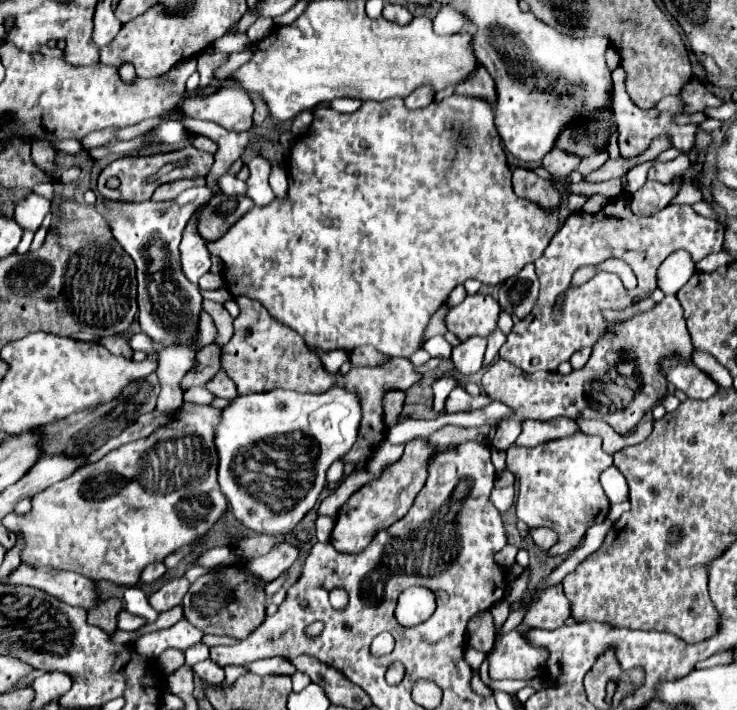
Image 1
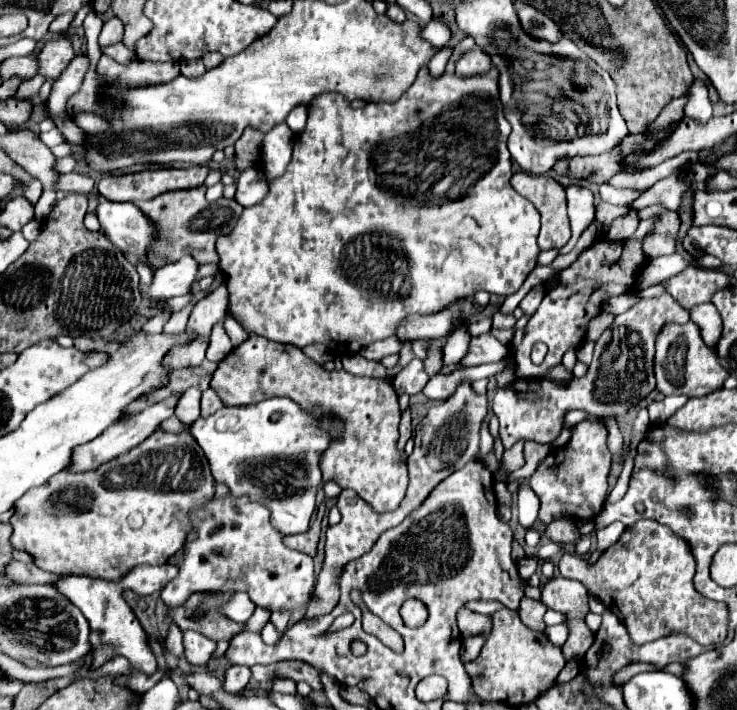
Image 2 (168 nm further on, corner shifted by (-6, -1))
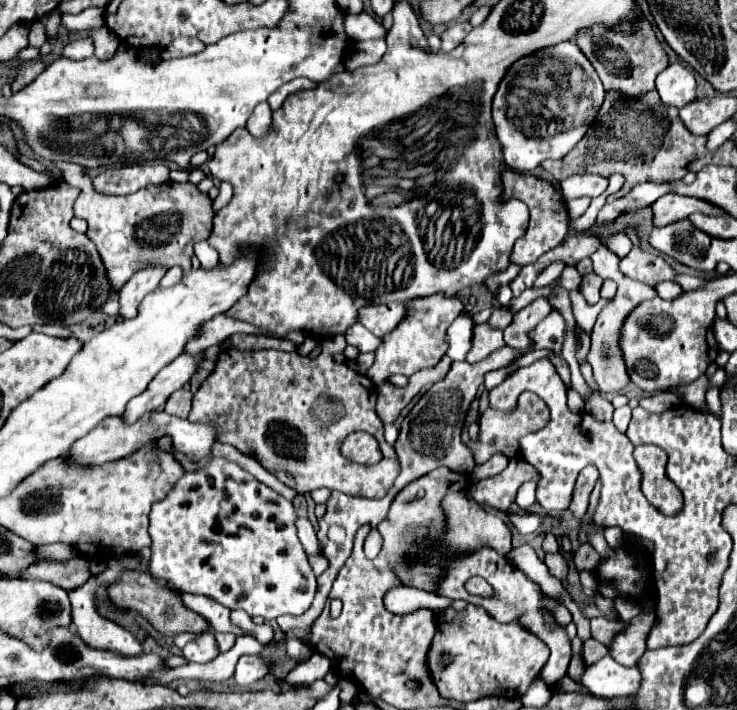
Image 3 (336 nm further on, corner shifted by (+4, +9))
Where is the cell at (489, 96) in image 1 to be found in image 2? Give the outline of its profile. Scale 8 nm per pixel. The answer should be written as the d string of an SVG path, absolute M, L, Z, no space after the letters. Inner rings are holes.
M480 50L466 52L460 60L456 60L456 74L458 76L476 76L482 72L488 72L492 66L490 56L486 56Z

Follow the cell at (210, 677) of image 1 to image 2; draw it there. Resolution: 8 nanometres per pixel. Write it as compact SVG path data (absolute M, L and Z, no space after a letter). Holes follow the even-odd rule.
M232 666L226 672L226 680L224 680L226 692L232 692L232 694L242 692L250 684L250 678L252 678L250 668L246 668L246 666Z

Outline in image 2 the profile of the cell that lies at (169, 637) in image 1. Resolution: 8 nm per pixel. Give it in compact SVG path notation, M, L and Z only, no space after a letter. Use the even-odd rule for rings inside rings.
M192 630L184 632L184 646L186 646L186 652L184 652L186 660L194 666L204 666L216 650L214 640L210 640L198 632L192 632Z

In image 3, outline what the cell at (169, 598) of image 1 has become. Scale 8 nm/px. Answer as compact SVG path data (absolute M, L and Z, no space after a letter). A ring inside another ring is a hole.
M214 458L198 472L184 474L172 494L152 506L150 574L182 592L210 596L232 610L242 608L250 616L262 616L264 620L274 620L280 614L302 614L312 604L316 576L296 536L294 520L296 512L290 500L258 482L236 462Z

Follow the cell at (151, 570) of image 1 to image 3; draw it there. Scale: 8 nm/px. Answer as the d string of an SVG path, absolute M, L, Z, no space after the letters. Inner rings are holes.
M132 556L132 558L116 558L116 560L110 560L110 564L104 568L104 572L100 574L92 574L88 578L88 582L80 588L74 588L68 592L70 596L70 602L72 602L72 622L80 634L80 638L90 646L90 648L100 648L100 650L114 650L114 652L120 652L120 654L126 654L126 656L136 656L142 652L142 644L138 640L138 636L126 628L122 628L120 624L104 618L98 608L96 608L96 592L98 588L104 588L104 586L112 586L114 582L118 582L118 578L126 572L126 570L144 570L144 562L140 562L140 558Z

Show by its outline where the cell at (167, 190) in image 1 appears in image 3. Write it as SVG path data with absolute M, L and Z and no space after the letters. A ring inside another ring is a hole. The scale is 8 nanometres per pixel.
M60 162L58 168L64 180L80 190L74 214L88 222L86 234L94 240L116 290L148 264L180 266L184 272L192 270L194 244L206 240L212 230L214 206L208 194L200 192L192 182L166 182L164 186L146 186L128 196L106 196L92 188L90 176L86 176L78 164Z

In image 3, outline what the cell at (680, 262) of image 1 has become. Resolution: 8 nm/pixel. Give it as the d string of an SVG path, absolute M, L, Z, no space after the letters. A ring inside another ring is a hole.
M572 290L572 292L570 292L570 300L572 300L574 318L576 318L576 322L578 322L586 332L590 332L590 328L594 326L598 312L612 302L612 300L600 300L598 304L588 304L588 302L584 300L584 296L582 296L580 290Z

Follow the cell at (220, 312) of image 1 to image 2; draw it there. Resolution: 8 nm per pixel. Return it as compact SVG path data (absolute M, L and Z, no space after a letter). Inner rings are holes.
M218 322L218 324L214 326L214 330L212 330L206 358L212 360L212 362L220 362L220 360L226 358L230 352L232 352L232 342L230 342L228 334L224 332L224 324Z

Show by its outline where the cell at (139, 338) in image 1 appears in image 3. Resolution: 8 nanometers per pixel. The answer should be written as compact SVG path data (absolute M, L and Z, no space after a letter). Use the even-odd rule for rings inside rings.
M174 266L168 269L164 278L162 278L160 285L162 287L173 287L181 281L183 271L179 266Z

